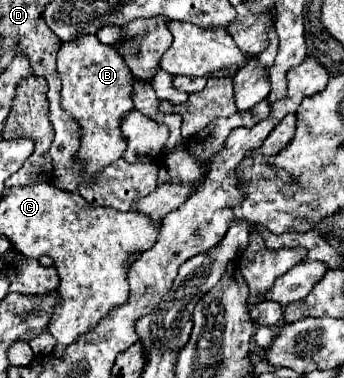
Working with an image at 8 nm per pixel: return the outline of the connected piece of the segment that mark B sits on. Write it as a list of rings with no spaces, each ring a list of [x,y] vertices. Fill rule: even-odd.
[[[78,36],[78,40],[62,44],[58,52],[58,74],[62,78],[62,110],[68,112],[82,130],[74,162],[80,164],[80,176],[90,180],[106,166],[120,160],[126,152],[126,138],[120,132],[120,120],[128,110],[132,110],[132,72],[116,48],[102,44],[96,36]]]

